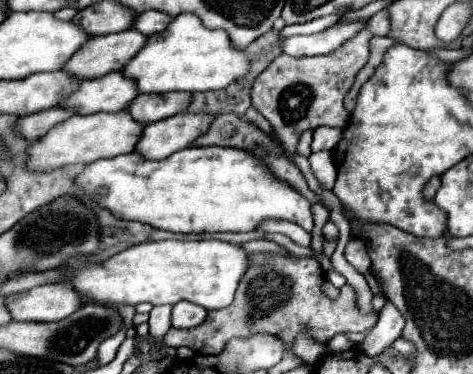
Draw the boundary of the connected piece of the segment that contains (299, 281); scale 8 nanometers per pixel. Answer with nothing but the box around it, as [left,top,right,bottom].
[164,241,376,355]

